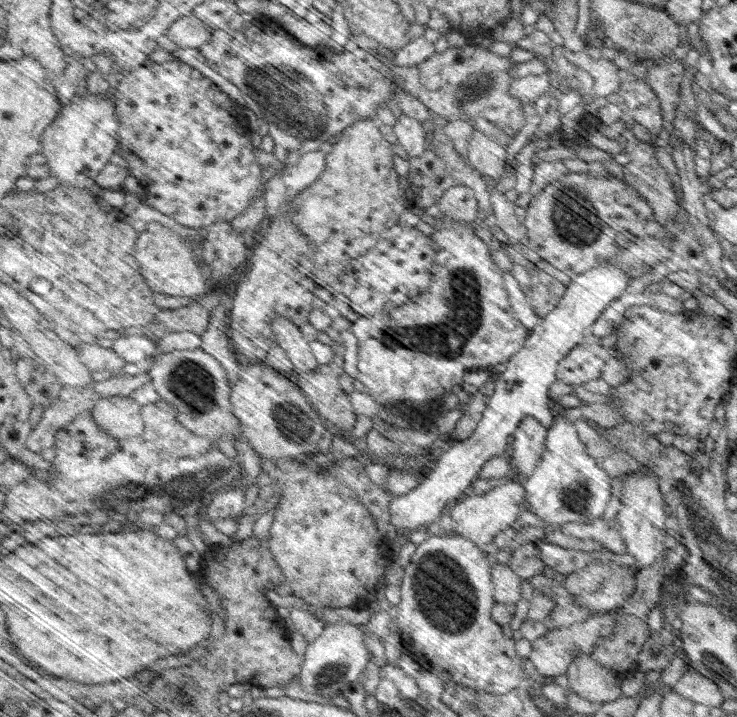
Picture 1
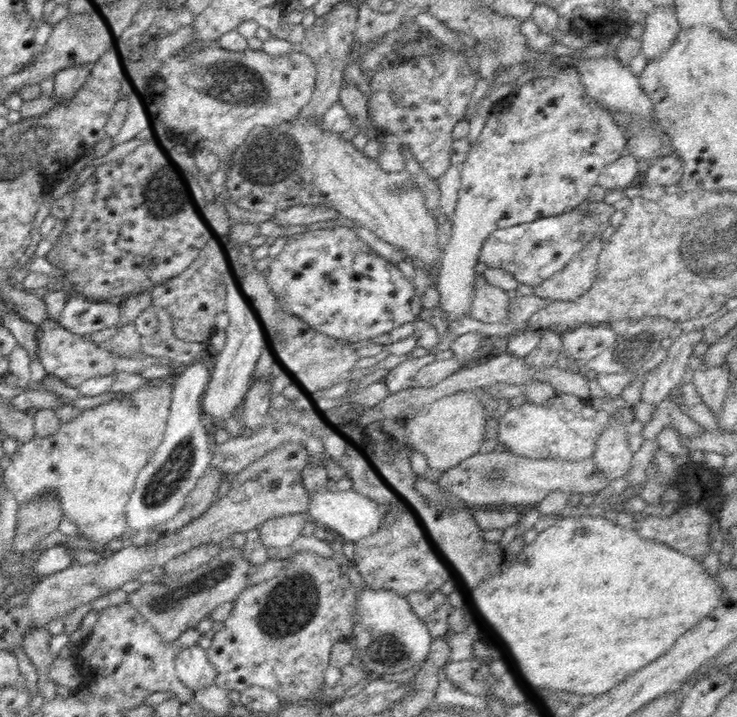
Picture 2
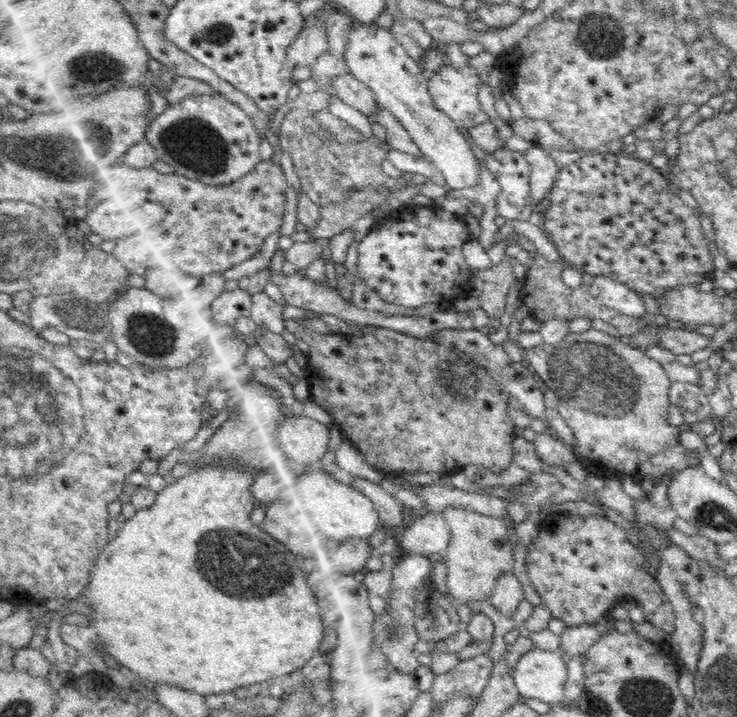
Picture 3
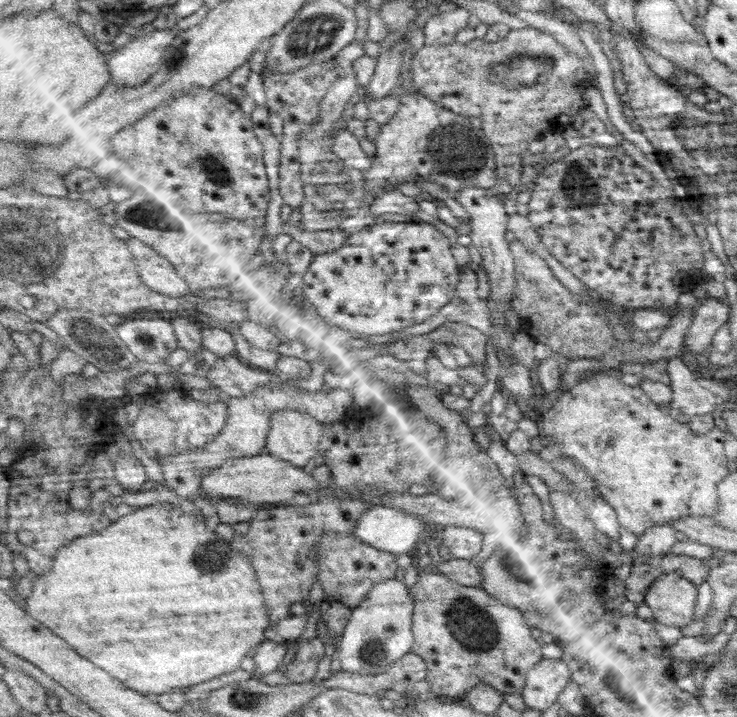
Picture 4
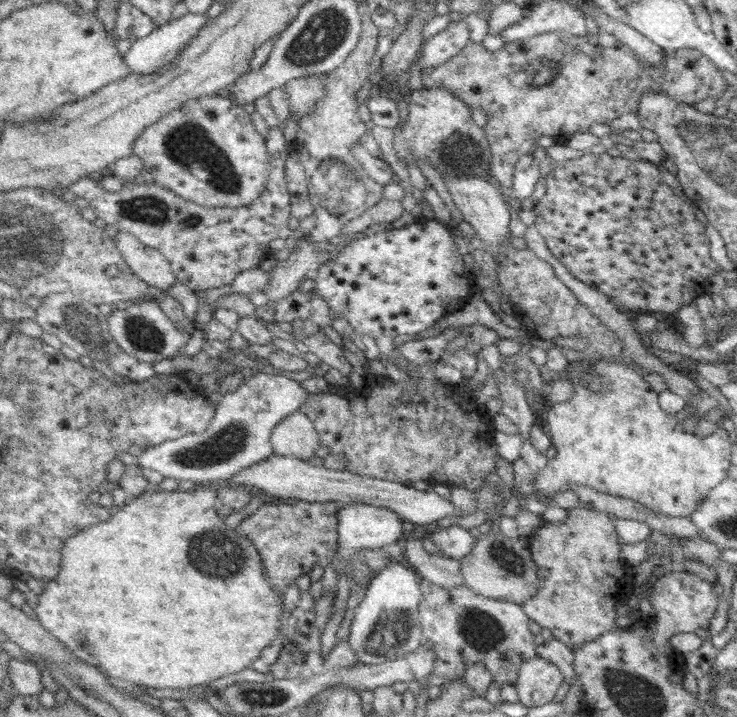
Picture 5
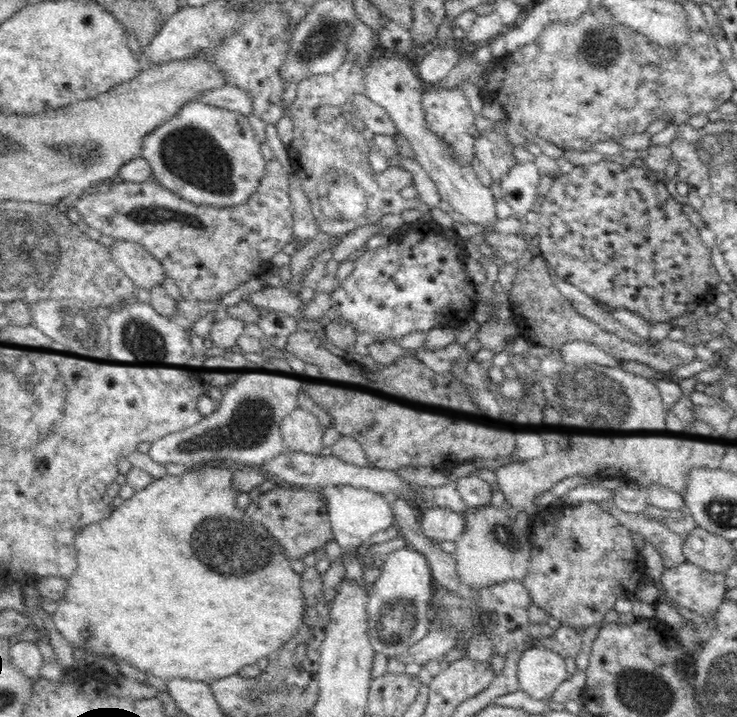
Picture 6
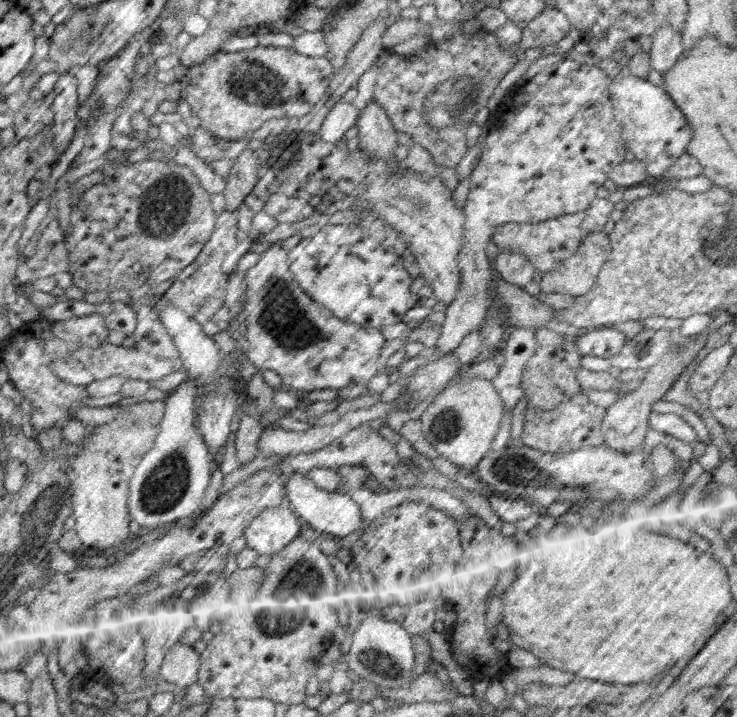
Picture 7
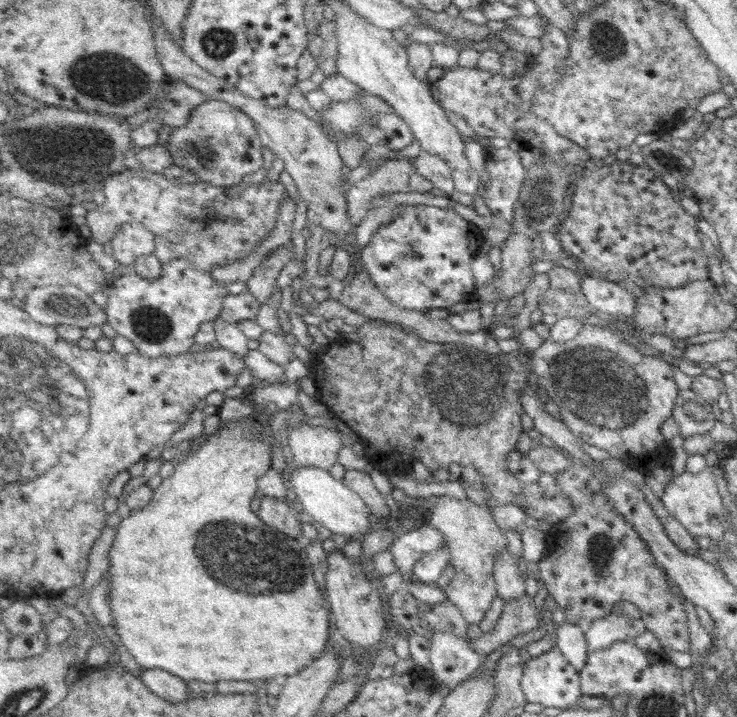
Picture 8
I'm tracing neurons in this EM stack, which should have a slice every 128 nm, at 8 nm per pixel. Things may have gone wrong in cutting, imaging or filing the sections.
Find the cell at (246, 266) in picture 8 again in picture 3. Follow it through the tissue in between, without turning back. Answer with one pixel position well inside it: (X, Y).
(263, 261)

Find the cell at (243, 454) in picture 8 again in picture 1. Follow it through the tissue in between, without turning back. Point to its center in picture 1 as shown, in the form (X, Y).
(97, 609)

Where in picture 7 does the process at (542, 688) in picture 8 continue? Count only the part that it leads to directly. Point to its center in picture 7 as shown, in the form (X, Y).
(178, 664)

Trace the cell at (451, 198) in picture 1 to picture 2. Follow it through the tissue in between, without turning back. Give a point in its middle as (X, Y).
(304, 214)

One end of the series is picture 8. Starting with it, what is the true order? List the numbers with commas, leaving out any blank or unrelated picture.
8, 3, 6, 5, 4, 2, 7, 1

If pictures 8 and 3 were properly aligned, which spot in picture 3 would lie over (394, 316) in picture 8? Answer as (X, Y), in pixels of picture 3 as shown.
(391, 309)

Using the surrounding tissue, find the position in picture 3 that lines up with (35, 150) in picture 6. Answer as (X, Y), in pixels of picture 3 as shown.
(39, 151)

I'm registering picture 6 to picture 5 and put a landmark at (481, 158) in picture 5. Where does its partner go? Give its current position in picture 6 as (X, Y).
(480, 166)

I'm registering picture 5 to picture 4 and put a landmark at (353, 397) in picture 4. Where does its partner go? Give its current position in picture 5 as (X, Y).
(348, 394)

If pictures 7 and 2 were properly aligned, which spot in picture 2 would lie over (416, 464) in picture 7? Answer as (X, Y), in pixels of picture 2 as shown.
(402, 471)

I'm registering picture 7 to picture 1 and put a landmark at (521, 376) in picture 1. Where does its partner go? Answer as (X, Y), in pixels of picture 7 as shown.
(220, 375)

